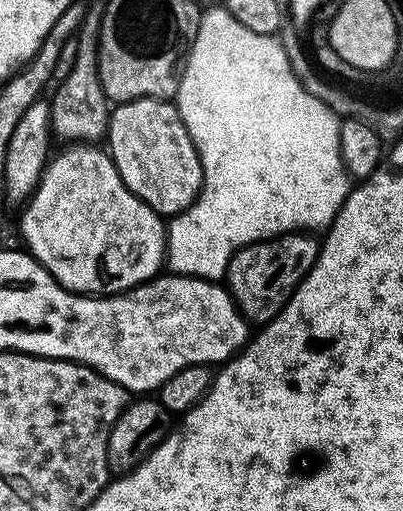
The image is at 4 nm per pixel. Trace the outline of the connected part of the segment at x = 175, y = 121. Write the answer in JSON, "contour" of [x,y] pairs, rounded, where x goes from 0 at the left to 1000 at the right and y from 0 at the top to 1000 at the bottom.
{"contour":[[[340,192],[335,200],[308,200],[285,205],[273,219],[268,249],[268,299],[283,313],[283,327],[298,337],[308,360],[337,386],[370,399],[395,421],[449,421],[479,399],[501,372],[501,323],[491,299],[452,229],[442,225],[442,209],[429,198],[397,192]]]}

